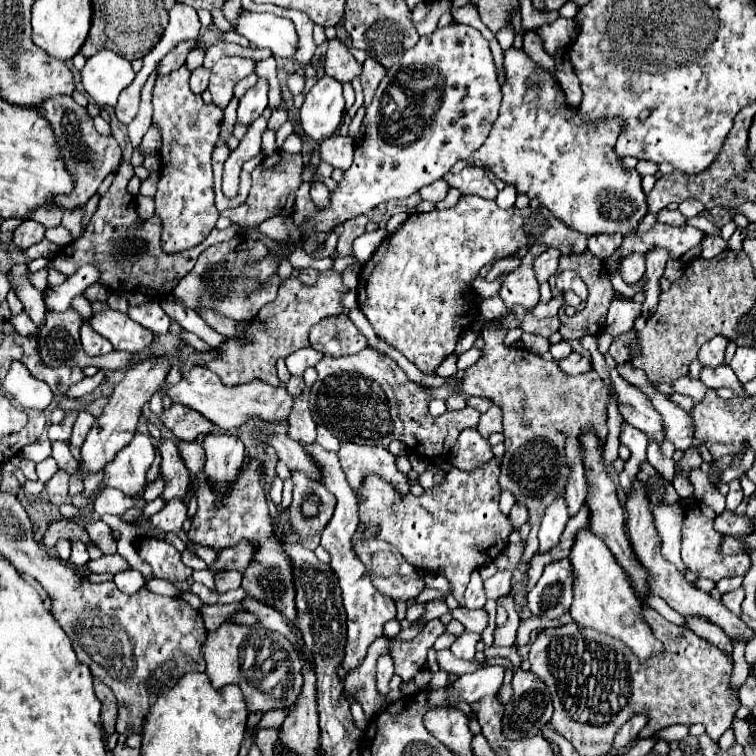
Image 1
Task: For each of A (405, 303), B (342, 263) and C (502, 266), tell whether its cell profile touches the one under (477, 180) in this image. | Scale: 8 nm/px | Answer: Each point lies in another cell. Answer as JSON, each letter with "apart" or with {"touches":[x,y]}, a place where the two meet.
{"A":{"touches":[478,196]},"B":"apart","C":"apart"}

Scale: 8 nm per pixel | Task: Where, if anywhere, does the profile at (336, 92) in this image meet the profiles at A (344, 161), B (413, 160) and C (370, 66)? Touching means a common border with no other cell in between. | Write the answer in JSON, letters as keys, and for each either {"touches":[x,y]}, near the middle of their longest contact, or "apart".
{"A":{"touches":[326,137]},"B":"apart","C":"apart"}

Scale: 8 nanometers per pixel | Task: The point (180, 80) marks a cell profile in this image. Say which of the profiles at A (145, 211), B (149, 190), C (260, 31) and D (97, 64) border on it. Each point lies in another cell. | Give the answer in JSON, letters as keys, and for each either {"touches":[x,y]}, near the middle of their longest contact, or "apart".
{"A":{"touches":[154,205]},"B":{"touches":[158,183]},"C":"apart","D":"apart"}

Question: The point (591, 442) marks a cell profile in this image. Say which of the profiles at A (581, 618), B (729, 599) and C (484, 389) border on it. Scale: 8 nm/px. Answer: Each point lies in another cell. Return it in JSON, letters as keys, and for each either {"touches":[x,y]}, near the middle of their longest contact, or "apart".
{"A":{"touches":[618,562]},"B":"apart","C":{"touches":[593,433]}}

